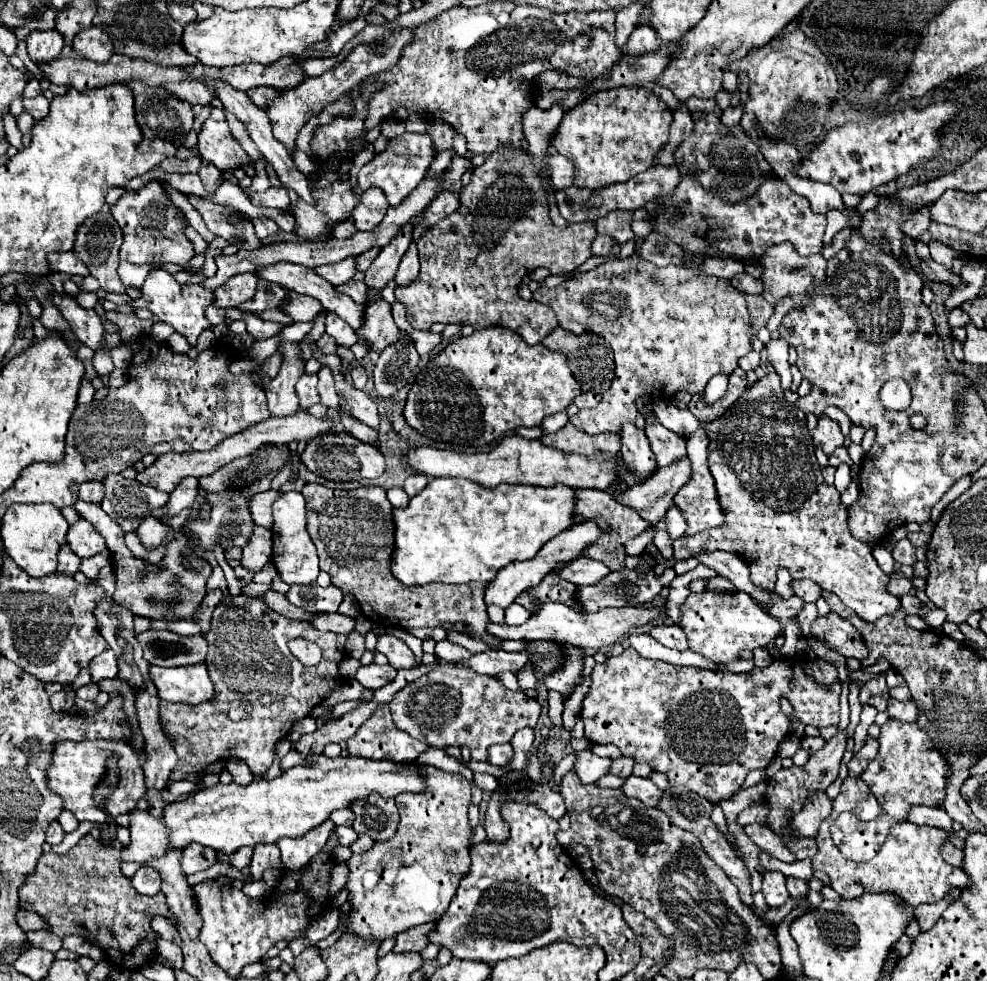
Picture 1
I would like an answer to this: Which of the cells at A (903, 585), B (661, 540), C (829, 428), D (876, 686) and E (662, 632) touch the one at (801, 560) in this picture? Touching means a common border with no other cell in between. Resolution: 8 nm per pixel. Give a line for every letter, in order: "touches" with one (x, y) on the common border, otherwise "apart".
A: touches (888, 591)
B: touches (673, 552)
C: touches (812, 438)
D: apart
E: apart

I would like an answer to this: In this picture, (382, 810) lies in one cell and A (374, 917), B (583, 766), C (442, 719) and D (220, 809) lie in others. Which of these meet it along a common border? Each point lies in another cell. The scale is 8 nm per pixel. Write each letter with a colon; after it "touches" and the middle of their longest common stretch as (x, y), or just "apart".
A: touches (392, 837)
B: apart
C: apart
D: touches (368, 795)

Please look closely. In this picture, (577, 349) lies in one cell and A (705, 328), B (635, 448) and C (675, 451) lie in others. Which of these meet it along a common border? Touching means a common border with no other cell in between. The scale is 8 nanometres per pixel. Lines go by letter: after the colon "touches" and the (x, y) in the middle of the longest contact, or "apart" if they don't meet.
A: touches (604, 340)
B: apart
C: apart

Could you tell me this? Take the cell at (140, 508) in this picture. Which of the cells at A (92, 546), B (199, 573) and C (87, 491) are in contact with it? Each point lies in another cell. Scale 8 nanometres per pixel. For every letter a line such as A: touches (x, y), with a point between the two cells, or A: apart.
A: apart
B: touches (112, 518)
C: touches (104, 492)

